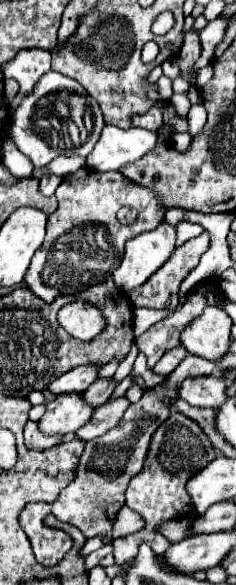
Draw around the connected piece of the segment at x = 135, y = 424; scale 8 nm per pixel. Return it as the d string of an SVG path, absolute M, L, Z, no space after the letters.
M187 355L179 363L179 367L167 377L169 383L165 383L165 387L157 387L143 393L143 397L137 403L127 407L121 421L113 429L109 429L101 437L87 441L85 451L75 467L75 479L59 493L59 497L53 503L29 503L19 513L19 525L27 533L29 541L37 539L37 523L43 523L47 515L55 515L59 521L75 525L85 535L85 539L101 537L105 543L111 543L115 515L125 505L125 489L129 481L143 469L143 461L153 433L171 413L169 399L177 399L177 383L181 383L181 379L187 377L201 377L213 373L217 375L217 363Z

